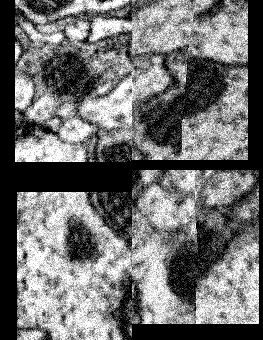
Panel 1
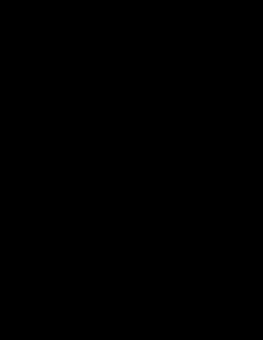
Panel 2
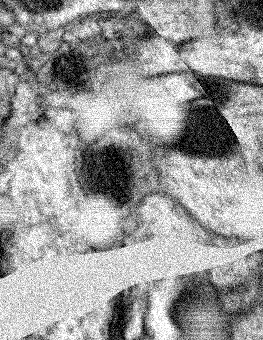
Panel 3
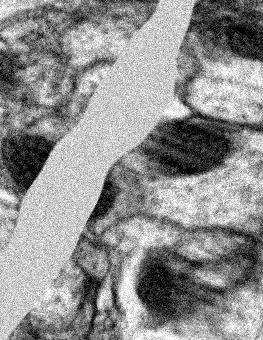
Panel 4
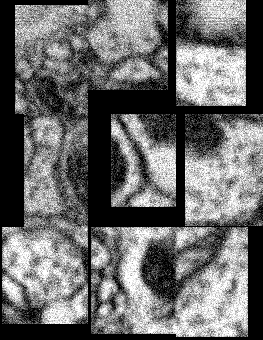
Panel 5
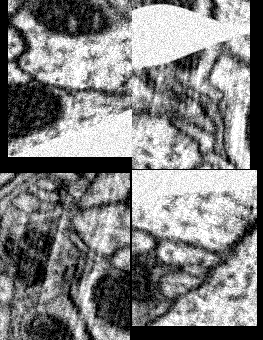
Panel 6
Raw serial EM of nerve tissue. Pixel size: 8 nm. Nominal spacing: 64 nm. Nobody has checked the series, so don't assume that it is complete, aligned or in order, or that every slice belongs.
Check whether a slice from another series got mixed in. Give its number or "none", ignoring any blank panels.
none

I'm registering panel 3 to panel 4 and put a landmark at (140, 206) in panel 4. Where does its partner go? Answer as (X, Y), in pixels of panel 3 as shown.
(148, 185)

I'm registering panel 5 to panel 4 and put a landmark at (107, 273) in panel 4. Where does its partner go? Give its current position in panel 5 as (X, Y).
(110, 264)

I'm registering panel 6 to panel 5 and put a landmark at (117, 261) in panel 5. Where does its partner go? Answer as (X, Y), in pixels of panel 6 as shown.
(226, 131)

